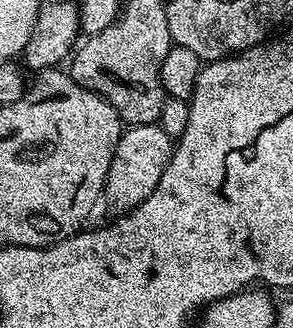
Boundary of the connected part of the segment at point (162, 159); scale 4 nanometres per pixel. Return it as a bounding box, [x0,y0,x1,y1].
[104,126,175,212]

